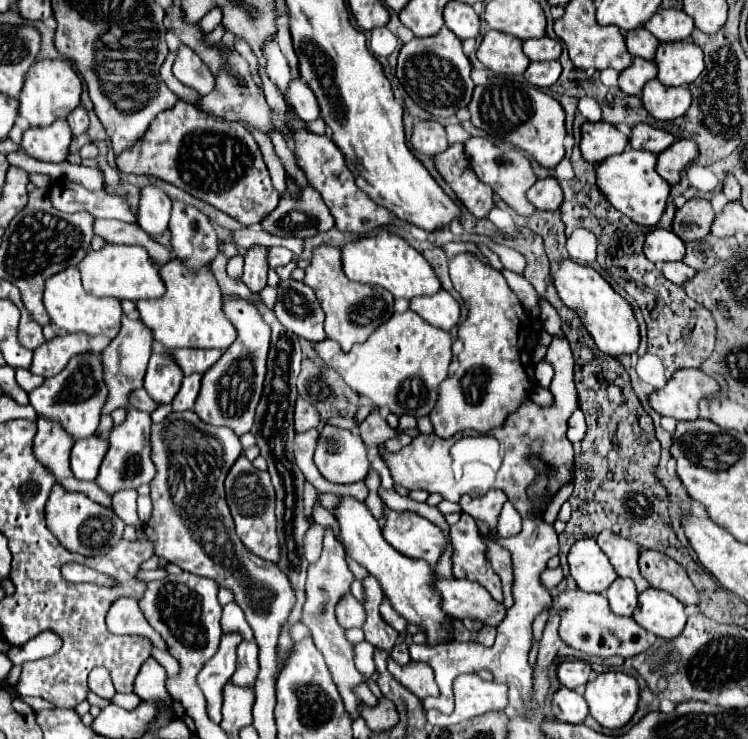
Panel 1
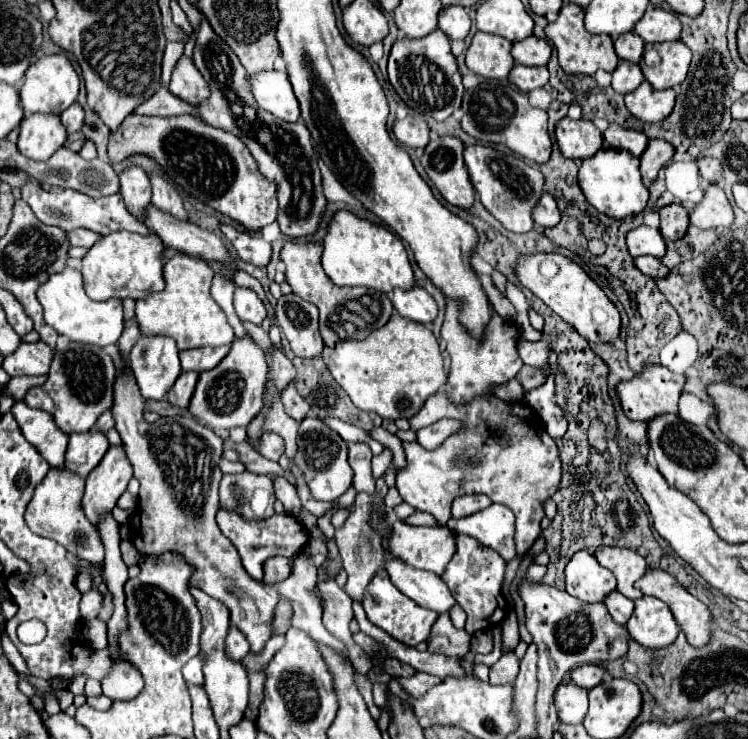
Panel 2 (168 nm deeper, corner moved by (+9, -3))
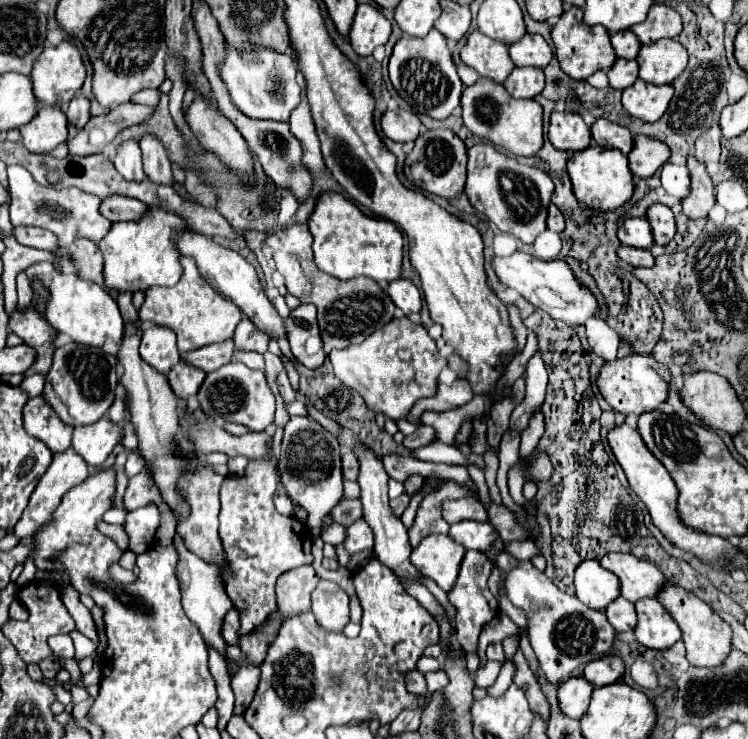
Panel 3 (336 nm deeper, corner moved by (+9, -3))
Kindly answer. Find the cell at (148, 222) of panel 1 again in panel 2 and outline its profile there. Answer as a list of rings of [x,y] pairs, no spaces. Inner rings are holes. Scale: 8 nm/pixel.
[[[128,166],[120,174],[120,194],[128,210],[140,220],[144,208],[150,204],[150,180],[140,166]]]

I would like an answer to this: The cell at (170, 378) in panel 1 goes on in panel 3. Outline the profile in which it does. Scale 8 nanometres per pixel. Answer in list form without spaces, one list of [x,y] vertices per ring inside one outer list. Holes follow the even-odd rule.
[[[146,326],[146,330],[142,332],[140,356],[158,372],[170,372],[170,368],[174,368],[180,360],[174,332],[170,332],[170,328]]]

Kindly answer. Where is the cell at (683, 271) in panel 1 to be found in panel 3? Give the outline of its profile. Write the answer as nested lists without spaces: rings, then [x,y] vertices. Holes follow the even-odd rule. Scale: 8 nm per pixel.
[[[620,246],[618,248],[618,256],[630,264],[632,268],[650,268],[654,264],[654,258],[650,254],[650,250],[638,250],[638,248],[626,248]]]

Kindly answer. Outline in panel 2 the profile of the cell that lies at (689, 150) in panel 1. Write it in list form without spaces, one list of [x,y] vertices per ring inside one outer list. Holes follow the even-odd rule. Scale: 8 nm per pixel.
[[[650,140],[646,146],[646,152],[640,156],[640,172],[646,182],[654,182],[658,176],[658,170],[666,166],[674,156],[674,148],[670,142],[662,140]]]

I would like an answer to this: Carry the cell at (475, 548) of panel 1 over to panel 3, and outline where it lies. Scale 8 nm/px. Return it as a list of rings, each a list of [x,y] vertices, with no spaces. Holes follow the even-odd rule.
[[[466,550],[464,560],[460,564],[460,574],[456,578],[456,584],[448,592],[448,600],[458,608],[458,614],[454,620],[456,640],[466,652],[476,652],[476,644],[478,644],[478,636],[480,636],[482,628],[498,614],[498,600],[494,598],[494,594],[488,588],[488,578],[492,574],[492,568],[494,568],[494,564],[488,560],[488,556],[484,552]]]

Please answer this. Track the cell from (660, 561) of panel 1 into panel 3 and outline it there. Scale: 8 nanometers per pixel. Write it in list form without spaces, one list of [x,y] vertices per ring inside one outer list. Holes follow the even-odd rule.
[[[666,582],[660,588],[660,592],[658,592],[656,598],[670,612],[670,616],[678,622],[678,626],[682,630],[682,640],[686,644],[686,652],[688,652],[690,664],[714,666],[714,664],[720,664],[728,656],[732,630],[706,602],[702,602],[698,596],[694,596],[692,592],[680,588],[680,586],[672,584],[672,582]]]

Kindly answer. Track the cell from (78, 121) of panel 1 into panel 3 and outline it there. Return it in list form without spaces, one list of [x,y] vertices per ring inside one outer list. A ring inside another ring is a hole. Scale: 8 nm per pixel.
[[[82,94],[74,96],[66,110],[66,116],[70,124],[74,124],[76,128],[82,128],[90,120],[90,102]]]

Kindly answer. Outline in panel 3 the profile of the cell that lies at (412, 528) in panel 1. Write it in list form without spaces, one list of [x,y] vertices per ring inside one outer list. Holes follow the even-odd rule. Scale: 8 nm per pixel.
[[[432,534],[420,540],[420,544],[412,550],[410,560],[426,578],[432,578],[448,592],[454,586],[464,552],[466,548],[450,540],[450,536]]]

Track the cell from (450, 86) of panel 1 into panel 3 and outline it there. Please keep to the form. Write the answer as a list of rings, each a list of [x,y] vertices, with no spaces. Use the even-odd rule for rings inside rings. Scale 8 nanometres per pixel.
[[[432,28],[432,32],[428,32],[428,36],[424,38],[412,38],[412,36],[400,38],[390,56],[388,72],[400,98],[406,100],[418,114],[444,120],[460,104],[462,80],[452,62],[448,42],[444,34],[440,34],[436,28]]]

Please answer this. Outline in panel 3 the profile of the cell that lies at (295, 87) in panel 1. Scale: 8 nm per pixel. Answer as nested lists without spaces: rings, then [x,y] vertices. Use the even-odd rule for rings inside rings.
[[[226,46],[228,58],[220,66],[220,76],[234,100],[234,104],[250,118],[288,120],[300,104],[300,86],[296,82],[296,64],[290,56],[270,52],[268,48],[252,50],[240,56],[232,46]]]

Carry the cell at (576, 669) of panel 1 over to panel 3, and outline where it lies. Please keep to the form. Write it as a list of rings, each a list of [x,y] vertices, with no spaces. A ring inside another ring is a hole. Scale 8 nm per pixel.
[[[604,656],[592,660],[584,668],[584,678],[594,686],[606,686],[620,680],[624,674],[624,662],[618,656]]]

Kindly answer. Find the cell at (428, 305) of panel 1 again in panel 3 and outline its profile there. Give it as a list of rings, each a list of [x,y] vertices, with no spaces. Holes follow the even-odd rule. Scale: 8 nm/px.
[[[400,278],[400,280],[390,282],[388,292],[390,292],[392,302],[404,312],[404,316],[420,312],[420,308],[422,308],[422,294],[410,280]]]

